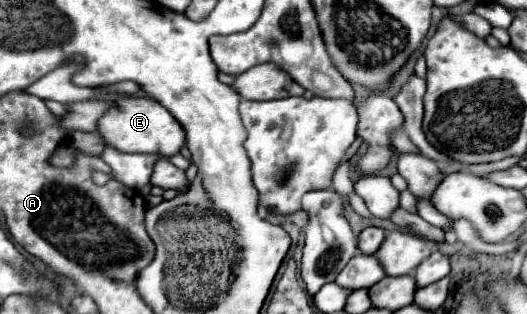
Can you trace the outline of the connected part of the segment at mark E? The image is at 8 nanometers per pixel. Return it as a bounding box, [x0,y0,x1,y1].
[99,98,185,158]

